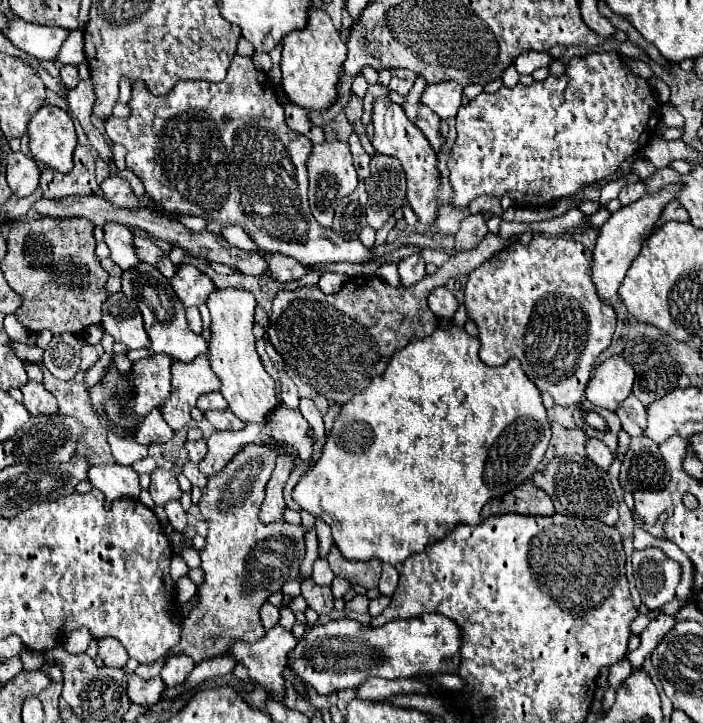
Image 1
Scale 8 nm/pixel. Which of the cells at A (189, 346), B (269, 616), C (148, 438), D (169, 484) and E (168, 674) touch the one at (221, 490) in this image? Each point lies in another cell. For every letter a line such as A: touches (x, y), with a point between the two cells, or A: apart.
A: apart
B: touches (259, 616)
C: apart
D: apart
E: touches (184, 655)

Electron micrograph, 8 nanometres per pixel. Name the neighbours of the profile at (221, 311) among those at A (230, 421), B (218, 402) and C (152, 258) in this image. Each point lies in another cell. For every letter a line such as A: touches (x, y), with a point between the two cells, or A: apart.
A: touches (236, 416)
B: touches (224, 398)
C: apart

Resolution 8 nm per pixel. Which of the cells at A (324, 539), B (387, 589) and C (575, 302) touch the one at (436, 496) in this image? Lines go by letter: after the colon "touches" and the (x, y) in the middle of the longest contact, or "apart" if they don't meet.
A: touches (328, 527)
B: touches (388, 563)
C: touches (504, 364)

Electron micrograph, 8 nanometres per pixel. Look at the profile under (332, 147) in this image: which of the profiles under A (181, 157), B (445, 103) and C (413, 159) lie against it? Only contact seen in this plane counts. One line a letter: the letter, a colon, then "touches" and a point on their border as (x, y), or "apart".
A: touches (307, 193)
B: apart
C: apart

